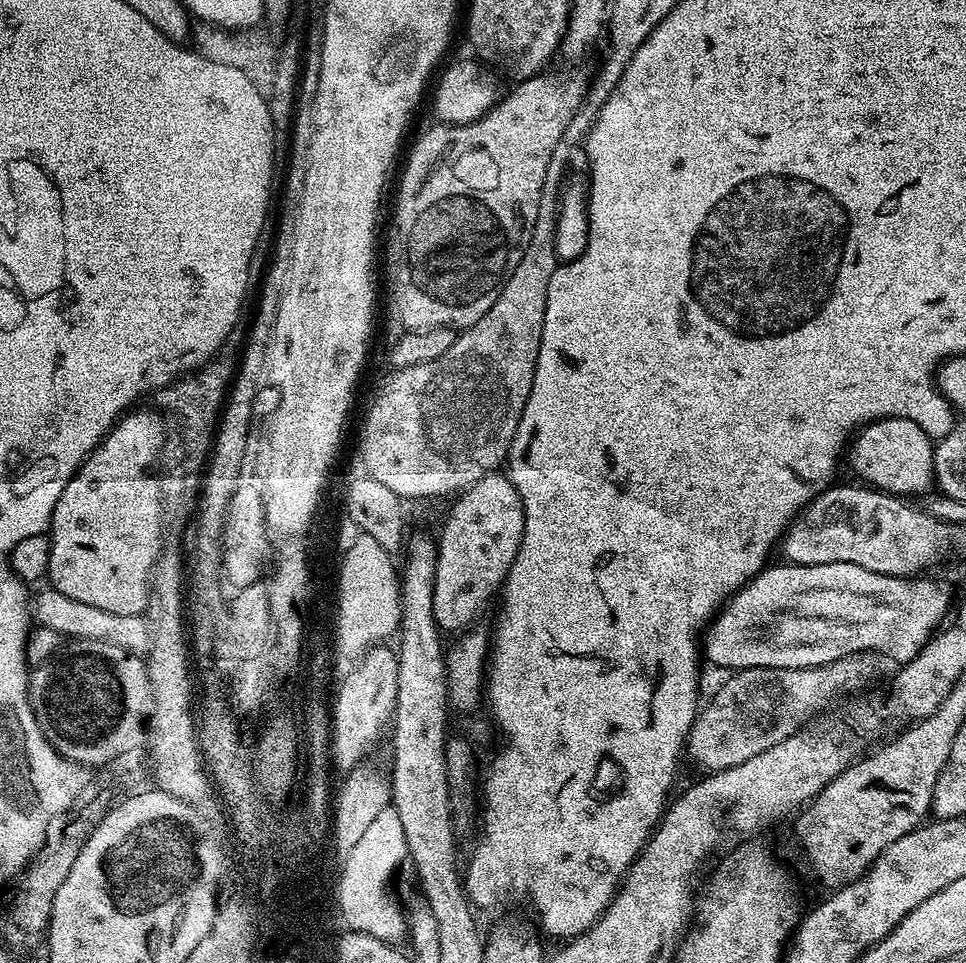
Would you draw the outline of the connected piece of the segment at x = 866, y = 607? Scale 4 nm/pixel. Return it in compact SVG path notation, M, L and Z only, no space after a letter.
M789 562L773 563L765 567L746 586L742 586L734 593L724 607L712 617L710 623L702 633L702 656L705 661L717 664L720 668L727 670L739 670L741 668L813 668L829 664L835 660L841 660L847 656L857 654L879 654L881 657L889 656L897 660L897 665L903 666L913 660L924 649L924 645L932 639L934 633L945 623L944 615L949 615L948 592L940 584L932 580L918 580L922 578L905 578L903 576L885 576L882 573L875 573L873 570L863 569L851 562L830 562L828 565L798 565Z

